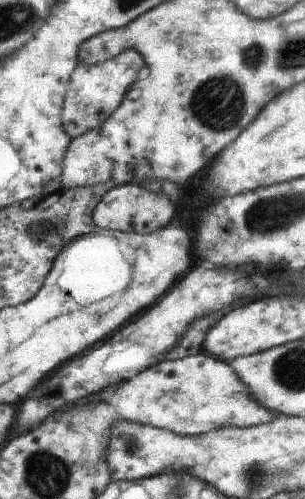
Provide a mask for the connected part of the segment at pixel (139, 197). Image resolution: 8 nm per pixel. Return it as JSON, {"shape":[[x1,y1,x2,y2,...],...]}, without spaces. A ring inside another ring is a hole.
{"shape":[[126,183,110,188,94,210,93,221,101,231,124,231,125,233,148,234,163,229,175,214,174,202,169,201,164,191,152,192,136,183]]}

